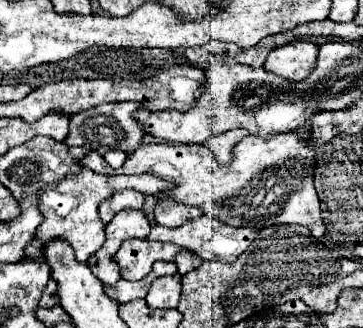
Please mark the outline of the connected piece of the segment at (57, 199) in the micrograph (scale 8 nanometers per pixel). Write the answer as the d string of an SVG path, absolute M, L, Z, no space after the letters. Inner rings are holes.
M82 169L76 175L66 175L62 181L52 185L44 185L38 191L38 209L44 215L42 225L38 227L32 243L24 249L24 259L44 261L44 247L54 239L66 239L74 247L74 255L78 261L86 263L102 245L104 245L104 223L98 217L98 203L110 193L120 189L136 189L144 195L158 195L168 189L168 181L162 181L150 173L142 175L96 175L92 169Z

